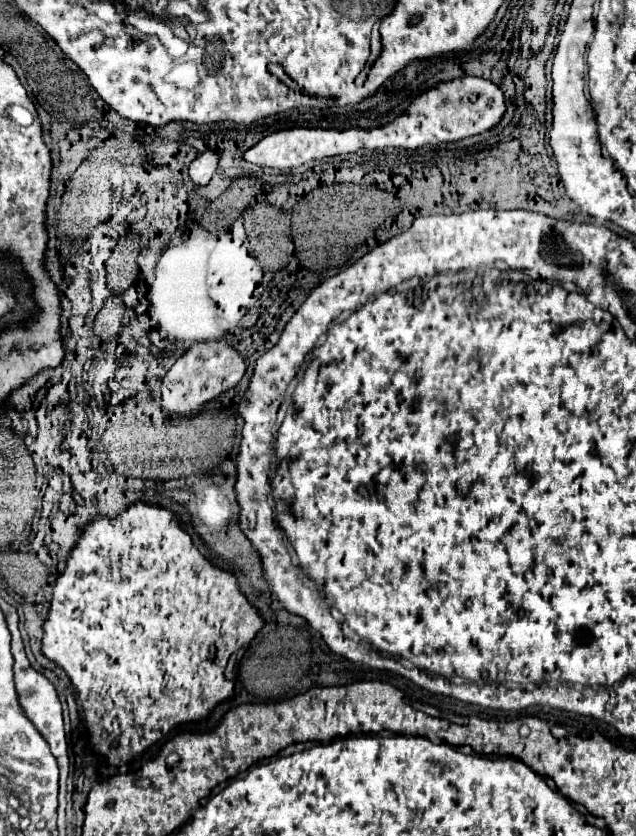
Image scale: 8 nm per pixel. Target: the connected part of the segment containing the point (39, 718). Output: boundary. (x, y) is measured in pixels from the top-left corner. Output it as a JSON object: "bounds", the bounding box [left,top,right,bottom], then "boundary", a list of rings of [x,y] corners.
{"bounds":[2,606,68,778],"boundary":[[[2,606],[2,612],[6,618],[10,618],[10,622],[14,622],[14,626],[8,626],[10,628],[10,634],[12,634],[12,656],[14,656],[14,682],[16,682],[16,690],[18,690],[18,700],[20,700],[20,706],[24,708],[26,716],[32,720],[32,724],[38,728],[38,732],[46,738],[46,742],[50,744],[50,750],[52,754],[56,756],[58,760],[58,766],[62,770],[62,776],[66,778],[66,770],[68,770],[68,746],[66,746],[66,734],[64,734],[64,726],[62,726],[62,706],[60,706],[60,700],[58,700],[58,694],[52,686],[52,682],[36,672],[28,658],[26,658],[26,652],[24,652],[24,644],[22,644],[22,638],[20,638],[20,632],[18,632],[18,614],[16,614],[16,608],[14,606]]]}

